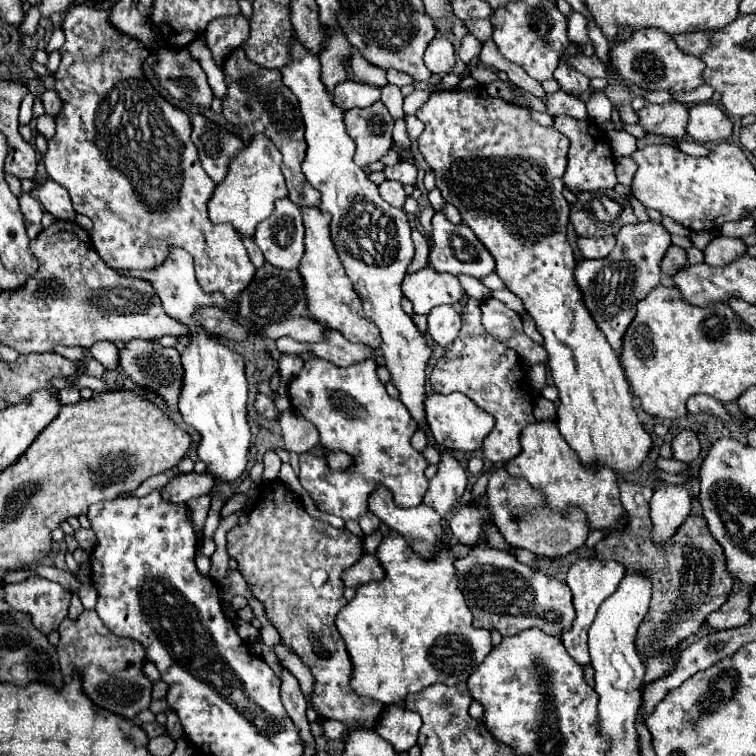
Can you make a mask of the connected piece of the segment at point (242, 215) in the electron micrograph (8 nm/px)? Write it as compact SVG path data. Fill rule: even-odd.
M264 134L254 136L254 140L236 154L230 162L228 176L214 190L212 200L208 202L208 214L212 224L232 224L240 236L252 238L256 226L270 216L274 202L286 196L286 180L280 170L280 150Z

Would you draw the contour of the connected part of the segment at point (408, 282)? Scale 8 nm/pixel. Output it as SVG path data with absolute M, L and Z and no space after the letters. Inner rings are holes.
M422 268L416 274L408 274L402 282L402 294L414 304L416 314L428 314L434 306L456 304L466 292L456 276L434 272L432 268Z

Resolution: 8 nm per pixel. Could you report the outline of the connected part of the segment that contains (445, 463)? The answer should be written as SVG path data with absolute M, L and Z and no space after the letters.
M444 452L438 464L438 474L436 478L430 480L430 488L424 496L424 504L434 508L442 518L448 518L448 514L462 498L464 490L466 490L464 468L450 454Z

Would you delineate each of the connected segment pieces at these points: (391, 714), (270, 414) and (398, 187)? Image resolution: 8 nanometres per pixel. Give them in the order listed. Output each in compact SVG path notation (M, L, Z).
M386 706L376 720L374 730L388 740L396 752L406 752L416 744L420 726L422 720L418 712L406 710L404 706Z
M258 394L258 396L256 396L256 410L258 410L264 418L268 418L268 420L278 418L278 412L276 412L272 400L270 400L268 396L264 396L264 394Z
M384 180L380 186L380 194L382 194L382 198L388 202L388 204L392 204L394 208L402 208L404 206L404 188L402 188L402 184L400 182L394 182L394 180Z

